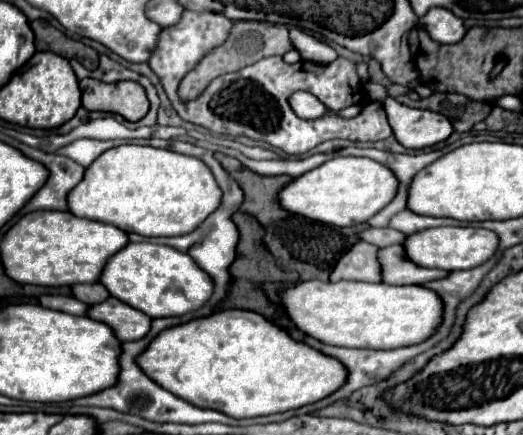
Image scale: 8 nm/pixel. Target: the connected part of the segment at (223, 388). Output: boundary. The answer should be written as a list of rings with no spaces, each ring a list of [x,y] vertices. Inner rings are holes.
[[[242,309],[218,311],[206,319],[192,319],[190,323],[162,331],[138,357],[138,365],[166,391],[196,407],[214,409],[234,419],[300,409],[332,395],[336,389],[340,389],[340,385],[344,385],[344,377],[348,377],[348,369],[344,369],[340,359],[312,349],[306,343],[294,341],[284,329],[270,323],[260,313]]]

